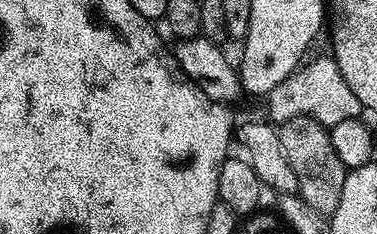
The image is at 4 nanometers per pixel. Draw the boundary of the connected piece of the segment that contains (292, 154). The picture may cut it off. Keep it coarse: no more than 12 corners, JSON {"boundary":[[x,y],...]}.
{"boundary":[[310,116],[280,121],[277,137],[297,192],[326,218],[347,170],[329,128]]}

